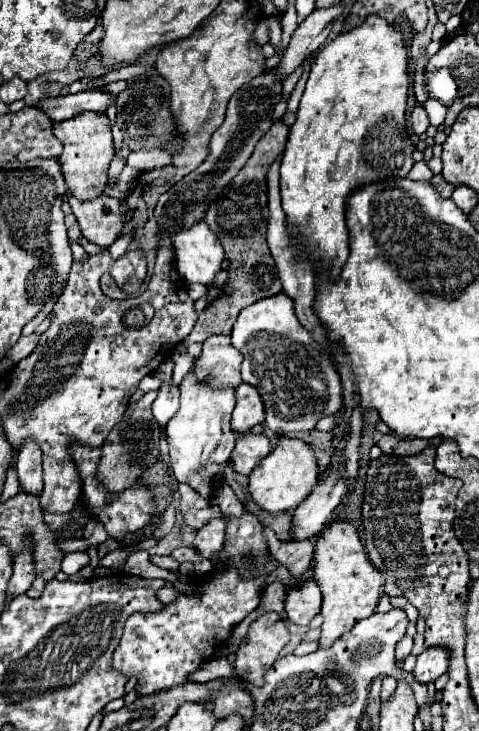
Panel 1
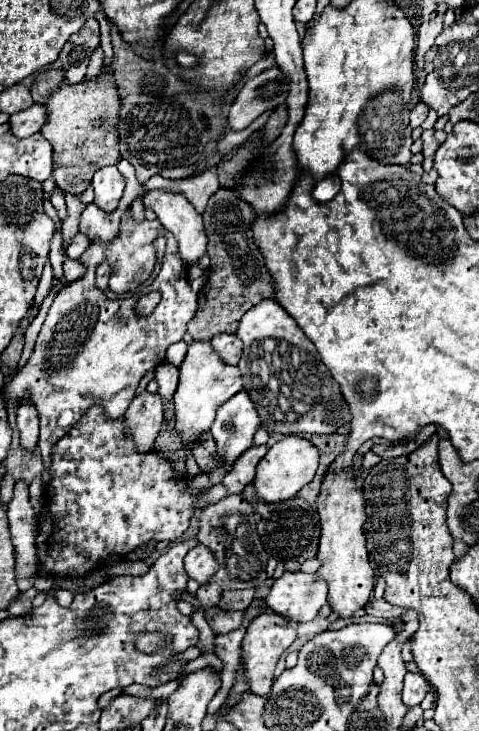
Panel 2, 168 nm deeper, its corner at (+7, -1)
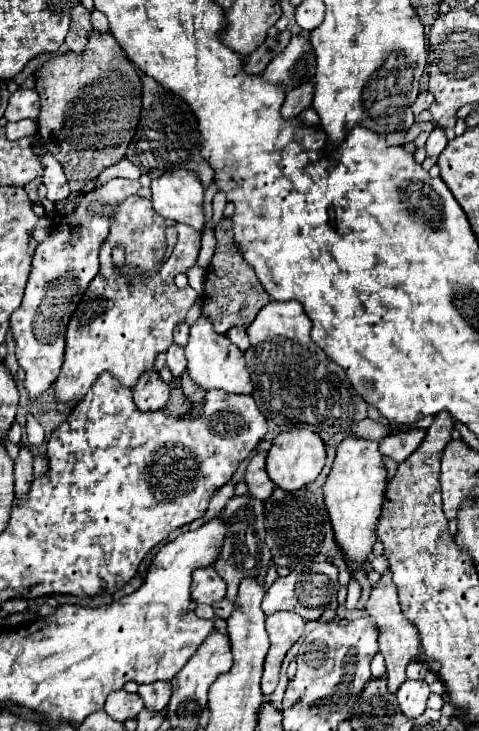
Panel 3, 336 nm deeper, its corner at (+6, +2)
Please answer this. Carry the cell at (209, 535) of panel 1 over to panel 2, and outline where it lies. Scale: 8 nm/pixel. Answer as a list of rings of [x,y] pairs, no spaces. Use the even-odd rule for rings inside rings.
[[[197,545],[185,557],[185,571],[199,585],[205,585],[217,573],[217,561],[209,553],[209,549],[205,549],[203,545]]]

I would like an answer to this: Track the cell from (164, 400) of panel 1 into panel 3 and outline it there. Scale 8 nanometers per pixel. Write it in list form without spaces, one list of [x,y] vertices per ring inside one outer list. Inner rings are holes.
[[[172,344],[172,348],[166,352],[166,366],[170,368],[172,376],[178,380],[184,370],[186,370],[186,358],[184,358],[184,348],[178,346],[178,344]]]

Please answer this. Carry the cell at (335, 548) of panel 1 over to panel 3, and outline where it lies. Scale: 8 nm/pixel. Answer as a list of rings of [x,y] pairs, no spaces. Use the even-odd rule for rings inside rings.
[[[358,436],[342,440],[336,450],[336,458],[330,474],[322,486],[324,504],[330,514],[334,540],[344,554],[348,572],[364,572],[372,546],[376,542],[376,524],[382,508],[382,496],[386,488],[386,468],[382,466],[382,454],[378,452],[378,442],[370,442]]]

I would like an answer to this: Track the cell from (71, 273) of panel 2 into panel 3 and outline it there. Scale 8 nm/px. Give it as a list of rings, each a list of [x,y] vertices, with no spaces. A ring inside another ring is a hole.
[[[128,178],[108,180],[104,186],[98,186],[96,190],[84,194],[74,214],[58,216],[50,238],[38,244],[24,292],[24,302],[10,318],[10,328],[16,340],[16,358],[26,372],[24,386],[30,404],[34,404],[36,398],[44,390],[48,390],[50,384],[56,380],[58,368],[62,366],[66,324],[76,304],[80,302],[82,292],[98,272],[98,250],[102,240],[108,236],[112,214],[92,214],[90,204],[100,202],[108,208],[108,212],[112,212],[124,202],[124,198],[136,194],[138,188],[140,188],[138,180],[128,180]]]

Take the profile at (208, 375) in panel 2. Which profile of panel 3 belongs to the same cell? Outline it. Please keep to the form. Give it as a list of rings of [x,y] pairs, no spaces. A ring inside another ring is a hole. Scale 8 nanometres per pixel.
[[[200,316],[200,320],[190,328],[190,340],[186,344],[186,360],[190,380],[202,390],[220,388],[230,394],[252,394],[254,390],[244,362],[244,354],[238,348],[234,348],[234,344],[230,344],[224,334],[216,334],[212,324],[204,316]]]

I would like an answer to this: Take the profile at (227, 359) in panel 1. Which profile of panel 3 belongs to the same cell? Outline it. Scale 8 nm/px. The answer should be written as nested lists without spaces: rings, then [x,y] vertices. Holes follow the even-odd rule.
[[[244,326],[230,328],[230,330],[226,332],[226,338],[228,338],[234,346],[238,346],[242,352],[250,346],[250,342],[248,342],[248,334],[246,334],[246,328],[244,328]]]

